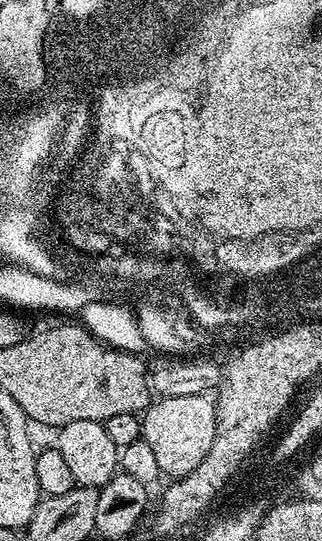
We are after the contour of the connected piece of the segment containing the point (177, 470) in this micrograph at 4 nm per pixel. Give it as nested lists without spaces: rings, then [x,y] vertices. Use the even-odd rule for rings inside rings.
[[[199,393],[188,396],[162,397],[149,404],[142,415],[142,438],[154,451],[161,474],[175,479],[194,471],[215,435],[215,402]],[[158,401],[158,402],[156,402]]]

